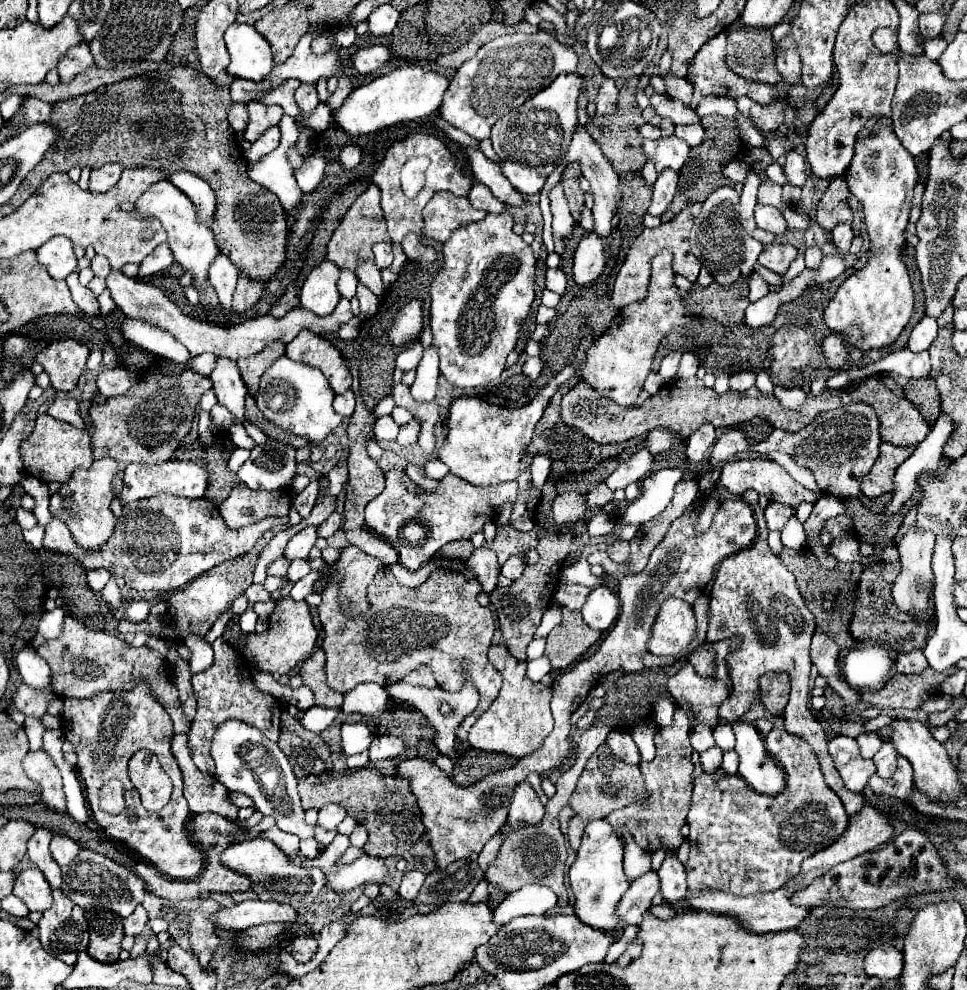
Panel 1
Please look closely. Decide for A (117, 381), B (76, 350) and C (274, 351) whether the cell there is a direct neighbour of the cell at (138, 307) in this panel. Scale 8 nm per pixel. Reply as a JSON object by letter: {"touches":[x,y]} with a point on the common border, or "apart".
{"A":"apart","B":"apart","C":{"touches":[263,350]}}

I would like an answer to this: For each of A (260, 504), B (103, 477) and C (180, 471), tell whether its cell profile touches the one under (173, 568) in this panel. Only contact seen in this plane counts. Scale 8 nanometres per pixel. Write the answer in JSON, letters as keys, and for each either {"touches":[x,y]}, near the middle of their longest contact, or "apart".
{"A":{"touches":[247,524]},"B":{"touches":[77,542]},"C":{"touches":[165,493]}}

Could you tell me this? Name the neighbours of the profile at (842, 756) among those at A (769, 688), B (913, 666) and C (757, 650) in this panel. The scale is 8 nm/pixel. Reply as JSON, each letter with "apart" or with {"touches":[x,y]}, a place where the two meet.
{"A":"apart","B":"apart","C":{"touches":[838,772]}}

